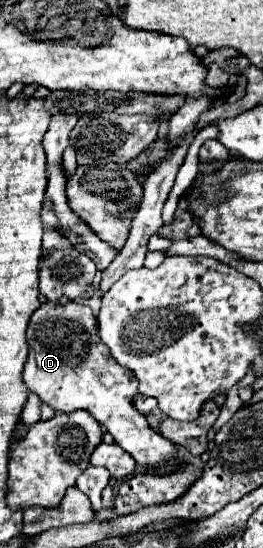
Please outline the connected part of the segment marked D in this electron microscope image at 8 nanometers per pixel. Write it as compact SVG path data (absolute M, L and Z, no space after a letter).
M46 302L42 304L30 318L28 324L28 362L24 366L24 382L30 392L38 394L40 400L48 406L52 406L58 412L74 412L74 410L86 410L98 424L104 424L108 432L114 436L116 444L122 446L140 466L158 466L166 460L170 460L176 454L176 444L168 442L164 436L156 434L146 416L142 416L134 404L132 398L138 392L138 382L128 370L120 368L120 364L110 356L108 346L100 340L94 314L88 306L78 302Z

